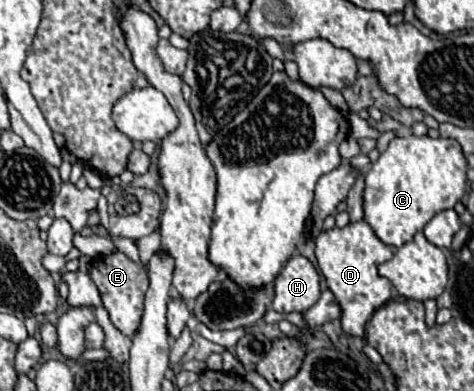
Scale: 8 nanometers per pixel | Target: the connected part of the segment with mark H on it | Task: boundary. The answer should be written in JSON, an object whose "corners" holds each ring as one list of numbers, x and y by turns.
{"corners":[[293,255,275,279,271,307,277,313,303,313,319,299,319,273,303,255]]}

